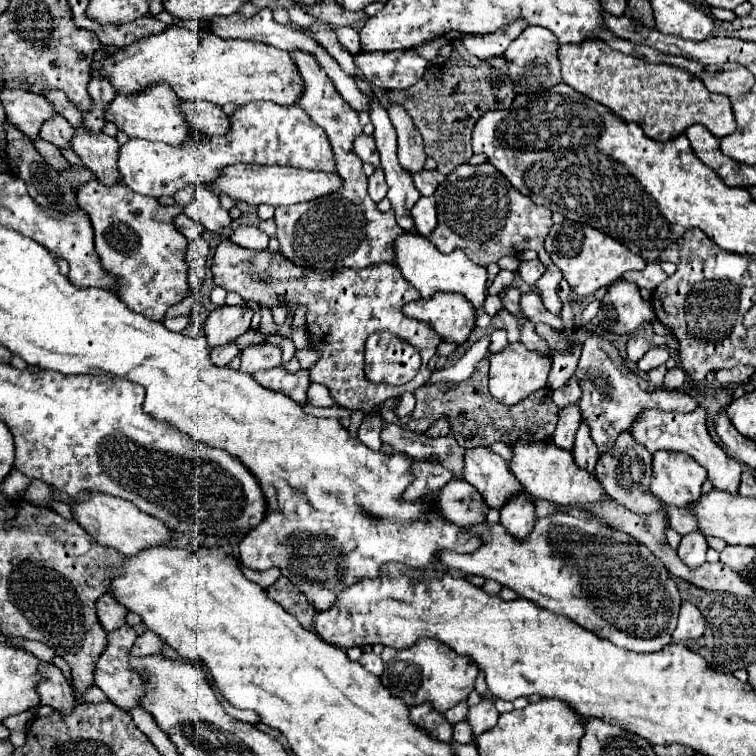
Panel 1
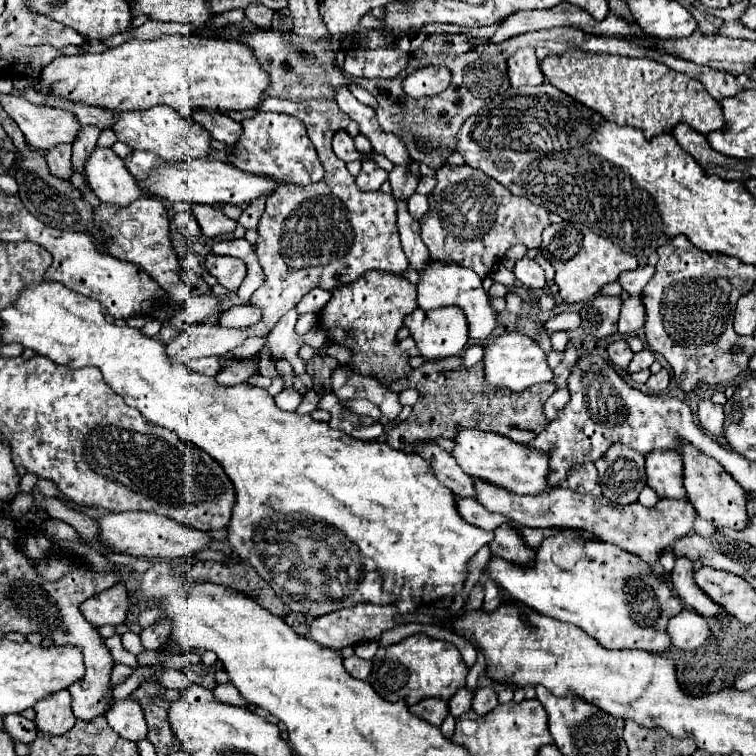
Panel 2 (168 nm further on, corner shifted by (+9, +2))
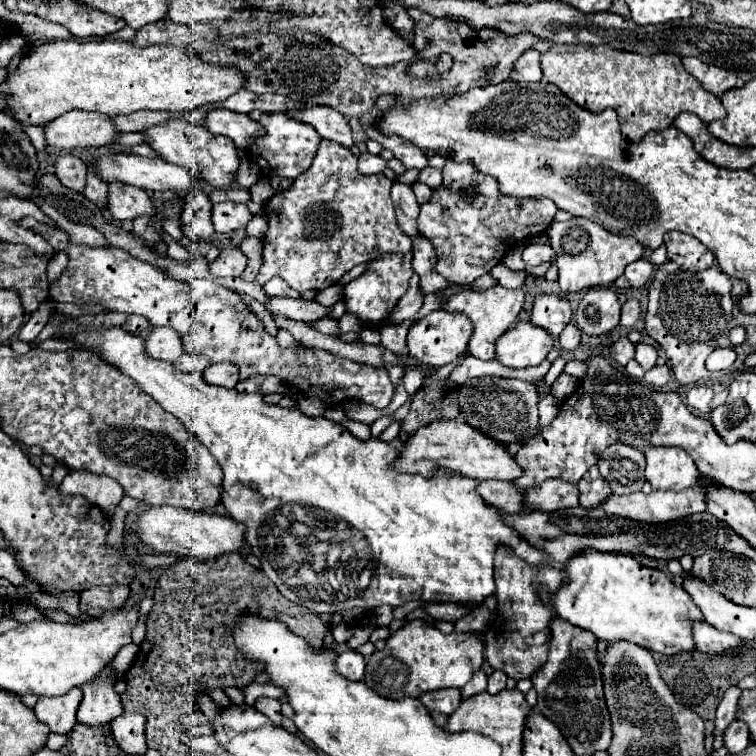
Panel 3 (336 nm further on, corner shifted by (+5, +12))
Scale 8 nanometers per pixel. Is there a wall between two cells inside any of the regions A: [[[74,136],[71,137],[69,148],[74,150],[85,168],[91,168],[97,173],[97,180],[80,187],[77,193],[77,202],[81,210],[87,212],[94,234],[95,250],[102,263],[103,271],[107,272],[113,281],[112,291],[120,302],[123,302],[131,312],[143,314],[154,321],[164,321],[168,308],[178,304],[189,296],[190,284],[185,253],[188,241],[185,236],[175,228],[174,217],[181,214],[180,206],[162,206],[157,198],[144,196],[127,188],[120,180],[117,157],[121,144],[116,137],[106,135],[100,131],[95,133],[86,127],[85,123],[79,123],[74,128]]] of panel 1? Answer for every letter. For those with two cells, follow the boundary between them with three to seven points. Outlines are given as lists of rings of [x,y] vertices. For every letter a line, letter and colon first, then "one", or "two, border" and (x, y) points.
A: two, border (96, 180), (105, 185), (121, 181)

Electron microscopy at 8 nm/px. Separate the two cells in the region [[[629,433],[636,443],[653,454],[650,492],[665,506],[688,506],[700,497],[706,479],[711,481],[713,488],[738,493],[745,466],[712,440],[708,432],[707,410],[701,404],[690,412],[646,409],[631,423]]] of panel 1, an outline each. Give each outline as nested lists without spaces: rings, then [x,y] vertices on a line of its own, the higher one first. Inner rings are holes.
[[[698,404],[690,412],[674,412],[660,409],[646,409],[638,414],[637,419],[631,423],[629,433],[636,443],[644,447],[647,452],[654,455],[657,450],[670,450],[685,452],[692,456],[698,464],[706,468],[707,479],[713,484],[713,488],[718,490],[738,493],[740,477],[745,466],[739,460],[733,459],[728,455],[724,448],[712,440],[708,432],[707,410]]]
[[[654,452],[650,492],[665,506],[688,506],[700,497],[706,479],[706,468],[685,452]]]

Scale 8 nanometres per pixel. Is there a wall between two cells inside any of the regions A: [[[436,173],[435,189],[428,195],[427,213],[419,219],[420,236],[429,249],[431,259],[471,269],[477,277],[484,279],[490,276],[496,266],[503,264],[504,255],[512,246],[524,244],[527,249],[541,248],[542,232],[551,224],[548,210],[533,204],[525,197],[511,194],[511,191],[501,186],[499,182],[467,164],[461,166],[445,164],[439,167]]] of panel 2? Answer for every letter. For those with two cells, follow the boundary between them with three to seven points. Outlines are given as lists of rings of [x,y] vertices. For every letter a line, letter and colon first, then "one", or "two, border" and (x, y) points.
A: one

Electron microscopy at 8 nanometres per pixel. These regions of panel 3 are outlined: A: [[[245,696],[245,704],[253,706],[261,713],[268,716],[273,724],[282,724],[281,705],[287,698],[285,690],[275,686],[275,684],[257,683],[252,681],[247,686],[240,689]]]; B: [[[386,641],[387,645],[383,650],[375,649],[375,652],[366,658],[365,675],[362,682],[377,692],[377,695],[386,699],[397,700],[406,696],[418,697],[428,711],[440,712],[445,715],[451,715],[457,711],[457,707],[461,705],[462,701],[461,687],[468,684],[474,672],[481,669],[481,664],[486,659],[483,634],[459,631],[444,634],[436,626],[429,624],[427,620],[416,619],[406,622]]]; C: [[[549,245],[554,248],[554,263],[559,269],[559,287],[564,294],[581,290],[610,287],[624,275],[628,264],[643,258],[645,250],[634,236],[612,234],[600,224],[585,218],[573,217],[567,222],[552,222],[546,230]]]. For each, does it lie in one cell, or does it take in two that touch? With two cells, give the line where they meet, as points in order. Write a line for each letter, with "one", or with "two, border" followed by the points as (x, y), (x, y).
A: two, border (282, 702), (274, 697), (261, 695), (254, 702), (254, 706)
B: two, border (459, 689), (457, 687), (448, 687), (427, 690), (417, 696)
C: one

